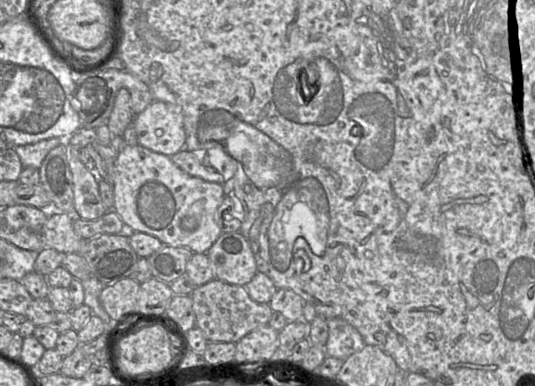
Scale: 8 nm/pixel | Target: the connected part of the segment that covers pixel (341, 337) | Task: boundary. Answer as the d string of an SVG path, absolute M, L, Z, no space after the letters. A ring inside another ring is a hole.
M329 318L328 339L324 347L327 356L346 360L366 345L360 333L341 318Z

